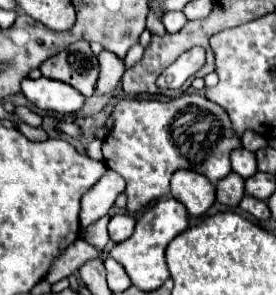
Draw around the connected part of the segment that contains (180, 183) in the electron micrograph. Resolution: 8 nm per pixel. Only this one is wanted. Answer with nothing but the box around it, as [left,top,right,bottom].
[170,170,216,218]

